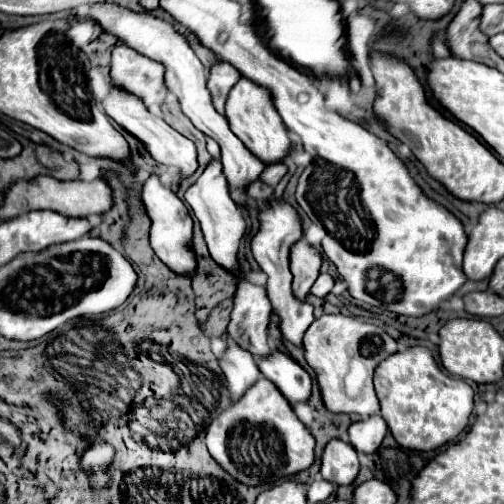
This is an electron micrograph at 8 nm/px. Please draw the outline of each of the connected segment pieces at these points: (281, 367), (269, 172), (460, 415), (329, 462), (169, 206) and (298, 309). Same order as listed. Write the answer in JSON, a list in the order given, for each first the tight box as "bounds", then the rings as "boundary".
[{"bounds":[257,351,311,405],"boundary":[[[273,351],[267,357],[257,359],[257,365],[261,373],[277,385],[277,389],[287,397],[291,405],[309,399],[311,377],[289,353]]]},{"bounds":[259,163,287,185],"boundary":[[[277,163],[277,165],[265,167],[263,173],[259,175],[259,179],[263,179],[263,183],[267,183],[267,185],[277,185],[285,173],[287,173],[287,167],[283,163]]]},{"bounds":[375,347,473,451],"boundary":[[[409,347],[379,363],[375,391],[391,435],[401,447],[413,451],[433,451],[453,441],[473,411],[473,389],[463,379],[443,373],[425,347]]]},{"bounds":[321,439,359,485],"boundary":[[[331,439],[323,451],[321,475],[335,485],[351,485],[359,473],[359,457],[351,443]]]},{"bounds":[143,173,195,275],"boundary":[[[151,173],[149,179],[143,183],[143,203],[147,209],[147,215],[151,217],[153,225],[151,225],[151,247],[155,251],[155,255],[175,273],[179,275],[189,275],[195,269],[195,253],[191,253],[189,243],[191,243],[191,229],[193,229],[193,221],[189,217],[189,211],[185,207],[185,203],[167,187],[161,185],[159,175]]]},{"bounds":[251,201,313,345],"boundary":[[[271,201],[265,207],[265,213],[259,215],[261,227],[259,233],[253,237],[251,249],[253,249],[253,257],[259,263],[261,271],[267,273],[267,297],[273,305],[273,313],[279,317],[279,331],[281,335],[291,341],[293,345],[301,345],[301,339],[307,331],[307,327],[313,323],[313,307],[305,301],[299,301],[297,297],[293,297],[291,291],[291,273],[289,273],[289,249],[293,247],[295,239],[301,239],[303,235],[303,227],[299,221],[297,211],[287,205],[285,201]]]}]

